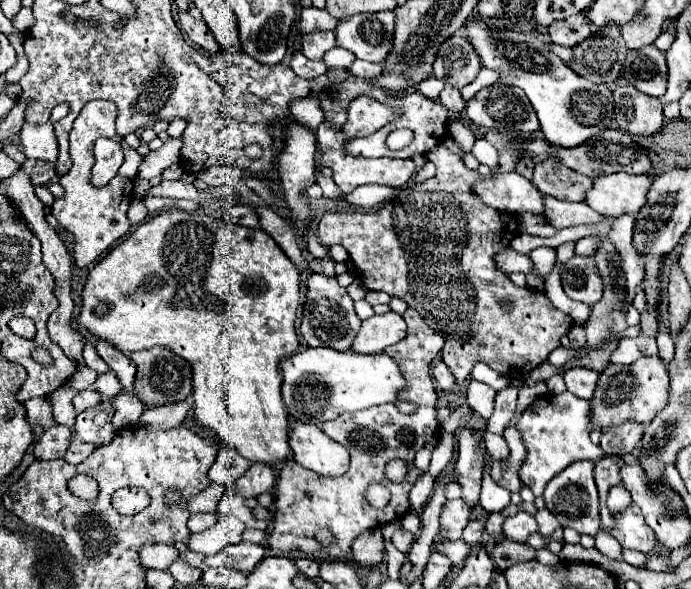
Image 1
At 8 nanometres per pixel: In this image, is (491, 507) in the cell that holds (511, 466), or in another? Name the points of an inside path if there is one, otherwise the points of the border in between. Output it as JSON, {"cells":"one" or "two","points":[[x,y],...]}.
{"cells":"two","points":[[493,460],[490,471],[492,479],[500,487],[503,487],[504,489],[511,491],[511,494]]}

